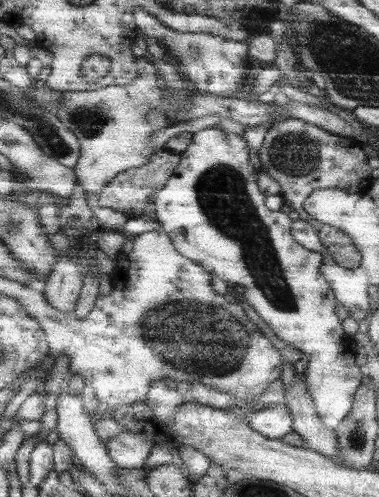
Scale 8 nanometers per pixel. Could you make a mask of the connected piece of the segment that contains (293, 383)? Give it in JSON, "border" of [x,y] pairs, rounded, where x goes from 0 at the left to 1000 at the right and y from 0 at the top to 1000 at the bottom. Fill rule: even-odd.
{"border":[[[747,726],[739,761],[755,783],[749,813],[773,837],[773,869],[794,877],[815,905],[905,934],[889,871],[871,865],[836,835],[799,757],[778,757],[776,734]]]}

